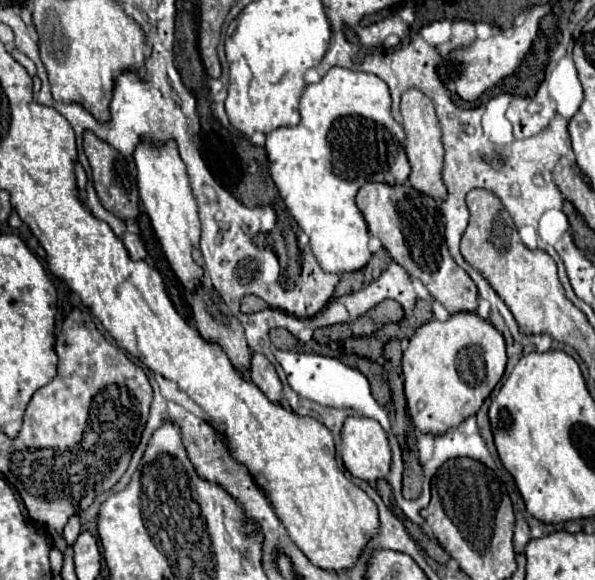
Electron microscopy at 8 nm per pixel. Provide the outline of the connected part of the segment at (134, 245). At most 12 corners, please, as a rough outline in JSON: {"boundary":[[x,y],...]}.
{"boundary":[[126,231],[122,241],[132,259],[146,257],[138,235]]}

